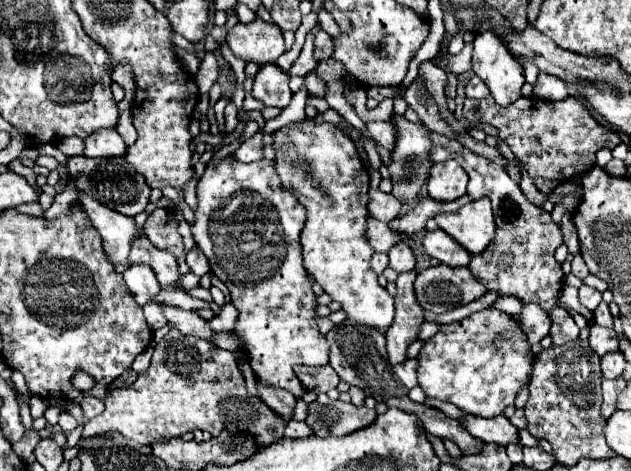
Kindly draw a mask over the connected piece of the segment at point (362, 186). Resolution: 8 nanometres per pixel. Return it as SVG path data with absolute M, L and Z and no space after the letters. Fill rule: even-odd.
M297 123L289 131L279 129L275 137L275 163L281 183L307 207L307 223L301 231L305 269L323 291L345 311L347 319L385 333L393 323L393 297L377 283L369 261L373 249L365 239L369 201L369 173L355 145L333 123Z

